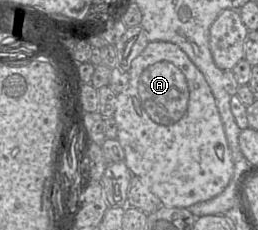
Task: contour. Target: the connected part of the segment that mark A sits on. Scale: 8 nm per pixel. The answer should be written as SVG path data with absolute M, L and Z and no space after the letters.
M149 42L143 52L133 60L129 69L129 82L126 88L117 95L117 105L113 117L117 123L117 139L124 149L125 162L131 174L140 177L151 192L162 201L163 206L188 208L216 197L229 184L234 173L233 158L212 90L202 72L176 44Z

